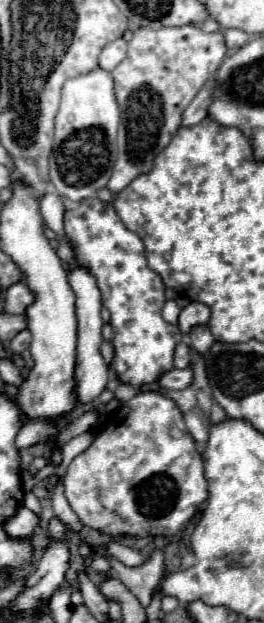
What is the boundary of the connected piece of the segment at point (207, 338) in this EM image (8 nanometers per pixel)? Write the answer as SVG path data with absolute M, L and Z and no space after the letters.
M196 326L192 332L190 332L190 340L192 340L192 348L198 352L198 354L204 354L208 352L208 348L214 344L214 338L212 338L212 332L208 326Z

